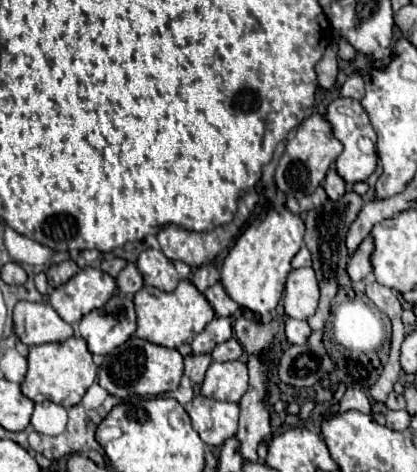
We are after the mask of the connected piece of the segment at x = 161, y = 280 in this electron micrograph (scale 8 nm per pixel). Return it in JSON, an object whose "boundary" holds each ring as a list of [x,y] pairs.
{"boundary":[[[147,249],[139,255],[137,267],[145,279],[145,285],[161,291],[175,291],[179,281],[189,279],[191,269],[187,263],[167,259],[159,249]]]}

